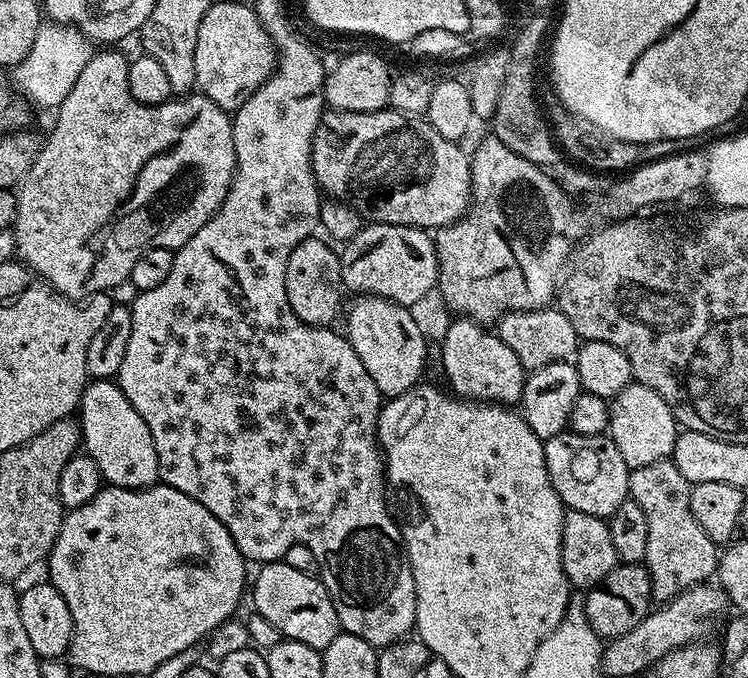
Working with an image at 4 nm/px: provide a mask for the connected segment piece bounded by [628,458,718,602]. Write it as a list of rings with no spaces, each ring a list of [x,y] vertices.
[[[672,459],[650,462],[650,466],[638,466],[631,469],[628,474],[628,494],[631,500],[642,506],[642,514],[646,514],[647,533],[649,541],[646,542],[646,554],[642,561],[648,569],[652,579],[652,595],[657,601],[667,602],[672,600],[680,592],[693,588],[696,585],[703,585],[711,581],[716,574],[718,563],[718,545],[698,526],[694,519],[694,510],[690,510],[690,494],[692,485],[674,466]]]

